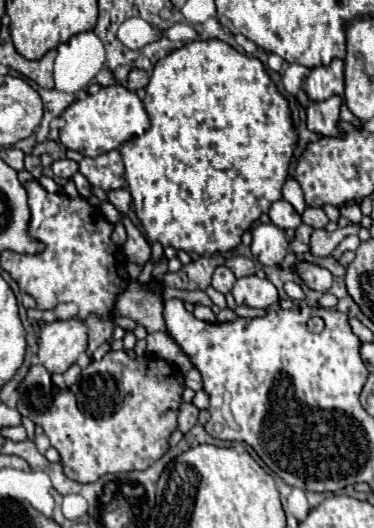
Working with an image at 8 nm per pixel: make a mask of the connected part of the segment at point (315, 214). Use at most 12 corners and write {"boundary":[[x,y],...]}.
{"boundary":[[322,208],[306,209],[302,221],[314,229],[329,222]]}

